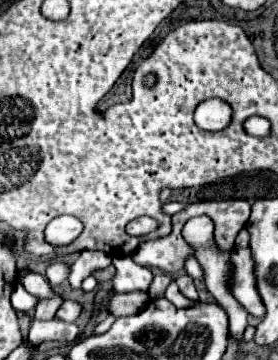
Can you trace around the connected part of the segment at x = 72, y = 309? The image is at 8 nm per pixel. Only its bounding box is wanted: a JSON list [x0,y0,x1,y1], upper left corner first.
[57,300,81,322]

